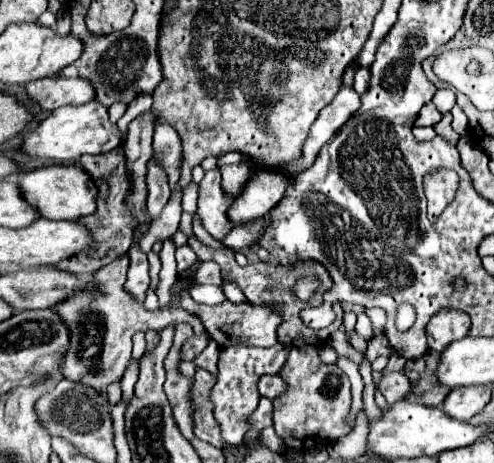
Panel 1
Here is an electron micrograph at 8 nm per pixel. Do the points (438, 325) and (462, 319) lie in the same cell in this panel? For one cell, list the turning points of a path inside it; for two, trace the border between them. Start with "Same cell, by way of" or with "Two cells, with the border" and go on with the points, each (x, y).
Same cell, by way of (454, 315)

